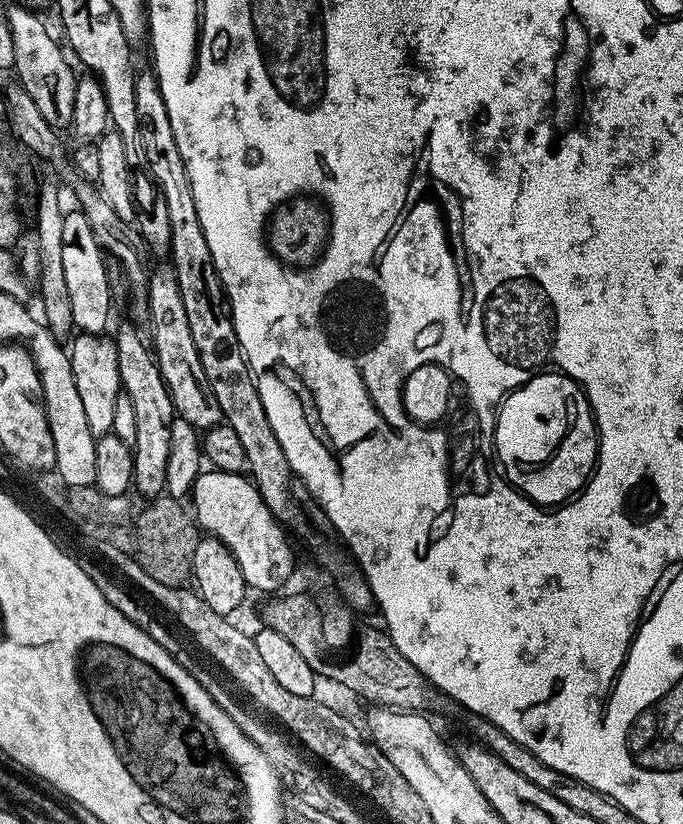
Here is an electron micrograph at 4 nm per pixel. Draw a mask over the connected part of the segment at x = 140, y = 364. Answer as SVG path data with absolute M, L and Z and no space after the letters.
M124 324L117 332L114 332L116 349L118 350L118 374L122 385L123 395L130 398L134 405L134 415L138 422L138 434L136 443L132 448L132 474L134 477L135 491L140 491L147 498L155 498L165 491L167 482L167 459L170 458L170 434L172 419L177 415L176 408L168 393L166 382L160 373L155 353L150 347L149 341L144 341L144 336L132 324Z

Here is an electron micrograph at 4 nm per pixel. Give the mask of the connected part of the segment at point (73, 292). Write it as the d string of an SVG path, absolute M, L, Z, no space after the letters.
M79 210L64 212L62 222L62 267L66 278L70 307L73 310L73 325L80 332L103 333L108 324L108 311L112 308L112 288L108 285L108 268L104 265L105 253L100 247L86 214Z

